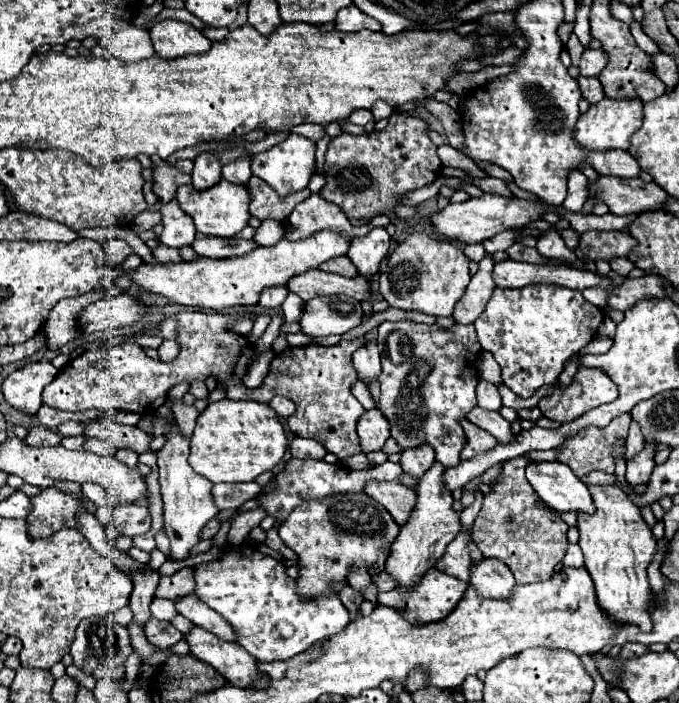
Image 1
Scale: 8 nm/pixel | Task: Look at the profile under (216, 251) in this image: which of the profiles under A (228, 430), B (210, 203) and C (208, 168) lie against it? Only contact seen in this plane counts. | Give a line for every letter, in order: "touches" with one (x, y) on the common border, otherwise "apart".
A: apart
B: touches (214, 236)
C: apart

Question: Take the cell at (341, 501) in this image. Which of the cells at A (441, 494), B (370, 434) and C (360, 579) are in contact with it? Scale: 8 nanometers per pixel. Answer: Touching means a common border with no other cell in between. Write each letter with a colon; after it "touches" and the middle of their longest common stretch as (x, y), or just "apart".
A: touches (396, 538)
B: apart
C: touches (354, 567)

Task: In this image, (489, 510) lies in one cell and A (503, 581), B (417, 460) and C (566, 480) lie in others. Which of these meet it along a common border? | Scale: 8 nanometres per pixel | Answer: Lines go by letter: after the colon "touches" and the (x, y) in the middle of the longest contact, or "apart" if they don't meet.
A: touches (505, 564)
B: apart
C: touches (537, 493)

